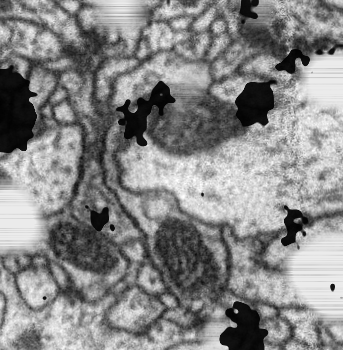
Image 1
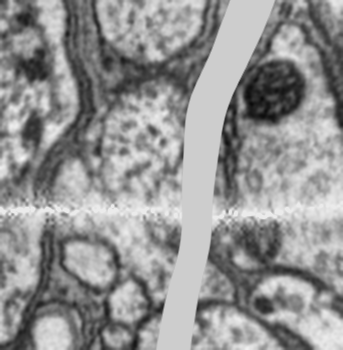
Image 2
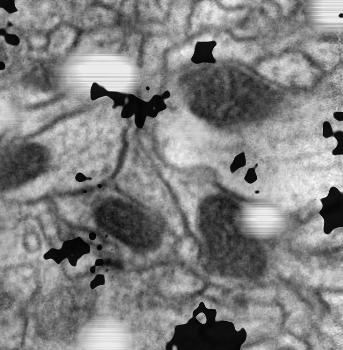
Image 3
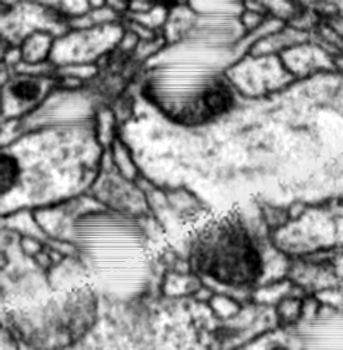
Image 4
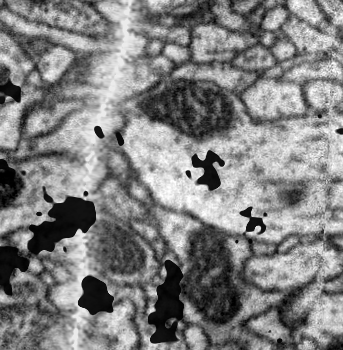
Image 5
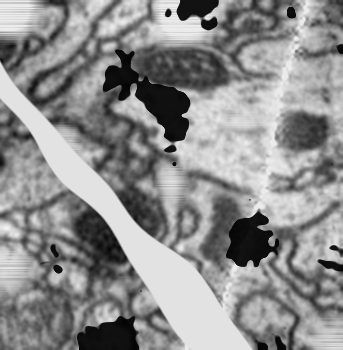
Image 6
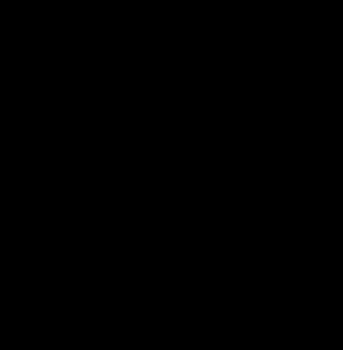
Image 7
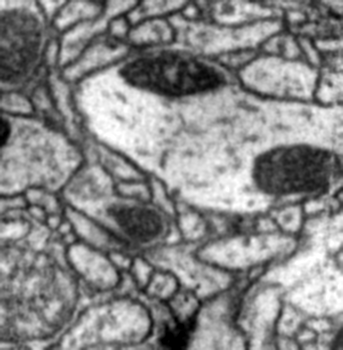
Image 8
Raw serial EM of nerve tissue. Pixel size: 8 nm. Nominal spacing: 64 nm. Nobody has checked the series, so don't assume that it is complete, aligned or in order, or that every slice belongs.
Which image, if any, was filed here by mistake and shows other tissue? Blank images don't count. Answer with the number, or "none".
2

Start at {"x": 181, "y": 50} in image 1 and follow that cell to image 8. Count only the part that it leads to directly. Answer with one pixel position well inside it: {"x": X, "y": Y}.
{"x": 283, "y": 44}

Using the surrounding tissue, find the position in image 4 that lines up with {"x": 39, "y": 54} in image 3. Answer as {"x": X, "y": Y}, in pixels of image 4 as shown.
{"x": 12, "y": 65}

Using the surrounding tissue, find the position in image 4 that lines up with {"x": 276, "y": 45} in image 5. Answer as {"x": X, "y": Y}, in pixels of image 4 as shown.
{"x": 254, "y": 18}

